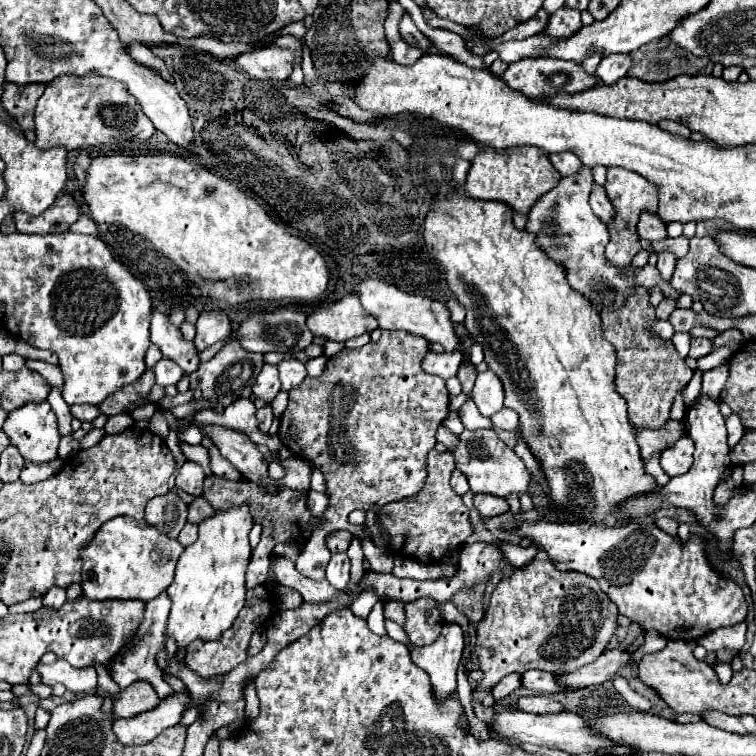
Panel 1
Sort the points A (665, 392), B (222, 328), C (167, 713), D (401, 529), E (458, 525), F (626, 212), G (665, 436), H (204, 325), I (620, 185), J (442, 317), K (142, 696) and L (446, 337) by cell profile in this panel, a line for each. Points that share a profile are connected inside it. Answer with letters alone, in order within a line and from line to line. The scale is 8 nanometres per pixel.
A
B H
C
D E
F I
G
J L
K

